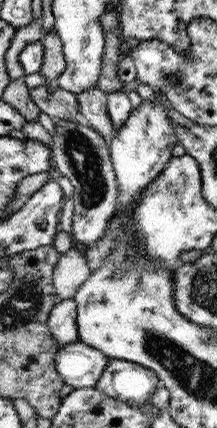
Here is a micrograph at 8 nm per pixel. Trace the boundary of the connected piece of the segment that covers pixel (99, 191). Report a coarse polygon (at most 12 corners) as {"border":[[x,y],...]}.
{"border":[[54,119],[52,166],[71,181],[71,236],[104,237],[120,197],[109,142]]}

